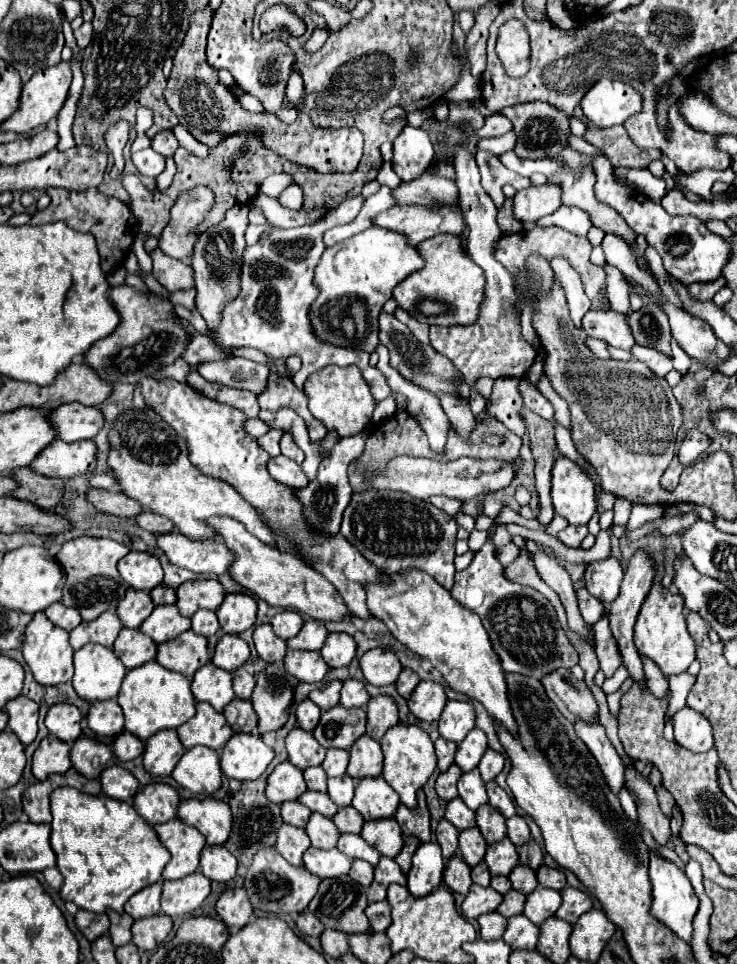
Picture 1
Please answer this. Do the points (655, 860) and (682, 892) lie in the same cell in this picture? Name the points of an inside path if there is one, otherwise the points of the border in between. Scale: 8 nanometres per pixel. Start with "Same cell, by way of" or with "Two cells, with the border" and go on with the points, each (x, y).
Same cell, by way of (663, 872), (673, 893)

